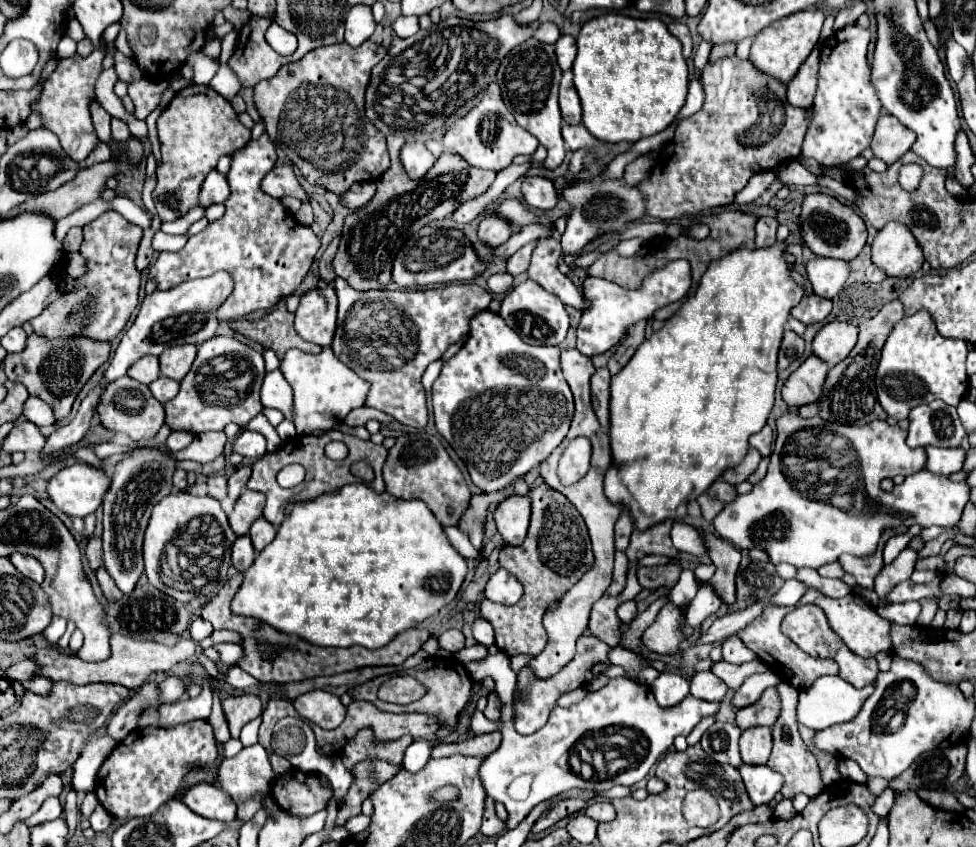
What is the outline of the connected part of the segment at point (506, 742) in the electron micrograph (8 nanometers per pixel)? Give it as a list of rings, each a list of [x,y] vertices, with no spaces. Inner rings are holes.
[[[495,653],[485,657],[479,663],[471,663],[467,667],[467,671],[471,673],[473,679],[483,679],[483,677],[493,677],[495,685],[497,685],[497,695],[501,699],[501,695],[505,695],[501,699],[501,719],[503,719],[503,741],[499,745],[497,751],[493,751],[489,757],[483,759],[481,769],[479,769],[479,777],[483,783],[483,789],[489,797],[493,797],[495,801],[501,801],[505,805],[505,809],[509,811],[509,821],[507,821],[507,829],[517,827],[527,815],[529,811],[539,805],[541,801],[573,789],[573,787],[581,787],[581,789],[597,789],[597,791],[607,791],[613,785],[635,785],[637,781],[641,781],[649,769],[655,765],[655,761],[673,745],[673,739],[677,735],[689,735],[691,729],[707,715],[713,715],[719,711],[719,703],[709,703],[709,701],[701,701],[693,695],[687,695],[681,703],[673,705],[673,707],[661,707],[657,705],[653,693],[649,687],[635,683],[627,677],[617,677],[611,679],[603,689],[587,693],[585,699],[577,705],[571,705],[567,709],[563,707],[555,707],[551,711],[549,721],[533,735],[519,735],[513,729],[511,723],[511,705],[507,701],[507,695],[513,695],[515,683],[517,683],[517,675],[511,669],[509,663],[509,655],[505,653]],[[611,725],[619,725],[619,727],[629,727],[629,729],[637,729],[637,733],[641,733],[641,737],[645,741],[639,743],[639,751],[637,751],[637,769],[625,769],[619,771],[615,777],[605,779],[605,781],[585,781],[581,775],[573,773],[571,765],[569,765],[569,751],[573,749],[573,745],[585,735],[585,733],[595,733],[601,731],[605,727]]]

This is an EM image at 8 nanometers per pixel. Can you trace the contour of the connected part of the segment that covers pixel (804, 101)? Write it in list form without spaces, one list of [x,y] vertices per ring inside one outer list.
[[[819,49],[807,57],[799,73],[787,85],[787,101],[793,107],[809,107],[817,89],[817,69],[819,69]]]

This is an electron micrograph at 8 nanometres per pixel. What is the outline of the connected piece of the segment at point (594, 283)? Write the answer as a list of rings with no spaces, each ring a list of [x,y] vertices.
[[[685,259],[671,261],[665,269],[657,269],[643,281],[641,289],[637,291],[627,291],[605,279],[587,277],[583,281],[583,295],[589,301],[589,307],[583,311],[583,317],[577,327],[577,349],[588,357],[605,353],[627,335],[629,327],[653,317],[653,313],[657,311],[657,299],[665,299],[669,303],[679,301],[687,295],[689,287],[691,287],[691,267]]]

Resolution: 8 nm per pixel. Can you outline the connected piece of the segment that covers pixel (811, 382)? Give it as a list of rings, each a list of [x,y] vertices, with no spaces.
[[[815,355],[807,357],[799,365],[799,369],[795,369],[791,377],[785,381],[783,393],[781,393],[783,401],[789,407],[801,407],[801,405],[815,403],[821,395],[821,387],[827,377],[827,371],[829,371],[829,365],[825,361],[821,361]]]

